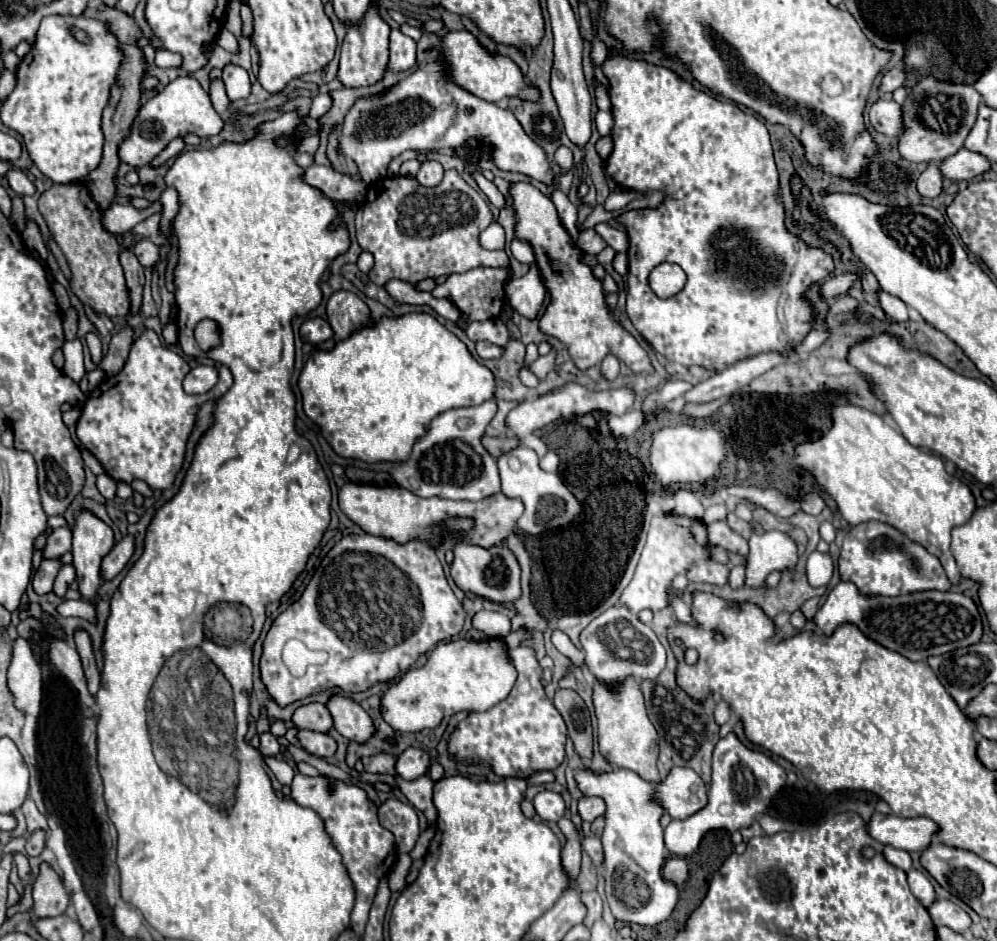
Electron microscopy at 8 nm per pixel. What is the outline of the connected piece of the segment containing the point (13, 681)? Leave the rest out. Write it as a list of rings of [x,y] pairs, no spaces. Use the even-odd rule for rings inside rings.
[[[23,638],[15,640],[7,682],[15,696],[15,706],[23,714],[31,714],[37,718],[41,712],[41,700],[43,700],[43,676],[31,654],[29,642]]]

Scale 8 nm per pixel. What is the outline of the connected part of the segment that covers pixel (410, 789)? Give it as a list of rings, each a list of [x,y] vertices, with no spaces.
[[[393,774],[395,776],[395,782],[399,786],[399,790],[405,794],[405,798],[417,808],[421,810],[427,820],[431,820],[435,824],[437,820],[437,808],[433,804],[433,780],[427,778],[427,776],[421,776],[421,778],[415,778],[415,780],[403,780],[401,776]]]

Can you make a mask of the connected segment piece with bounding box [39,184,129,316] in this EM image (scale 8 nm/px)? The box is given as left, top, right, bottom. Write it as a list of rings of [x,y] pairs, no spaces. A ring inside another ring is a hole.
[[[53,184],[47,192],[41,194],[39,212],[43,214],[51,236],[55,238],[55,242],[59,244],[59,248],[63,250],[63,254],[65,254],[65,258],[69,262],[69,268],[71,268],[69,286],[71,286],[73,294],[85,306],[93,308],[95,314],[127,316],[127,312],[129,312],[129,294],[127,294],[127,286],[125,286],[125,278],[123,278],[123,268],[119,264],[119,242],[117,242],[115,236],[111,236],[109,232],[103,230],[103,226],[101,226],[101,210],[91,200],[87,188],[81,186],[81,184]]]

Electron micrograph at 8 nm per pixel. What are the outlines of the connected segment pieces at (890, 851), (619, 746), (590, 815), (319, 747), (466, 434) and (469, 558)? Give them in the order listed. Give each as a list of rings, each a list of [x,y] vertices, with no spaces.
[[[885,846],[883,854],[885,854],[887,862],[891,862],[891,864],[895,864],[897,868],[909,872],[909,868],[911,868],[911,854],[909,854],[909,852],[899,850],[899,848],[893,848],[893,846]]]
[[[627,678],[623,680],[623,684],[615,690],[609,690],[607,686],[595,682],[595,714],[597,714],[597,722],[599,722],[599,750],[601,756],[615,768],[627,768],[637,772],[643,780],[657,784],[661,782],[659,778],[659,770],[657,770],[657,756],[659,756],[659,738],[657,738],[657,730],[651,724],[647,710],[645,710],[645,702],[643,702],[643,694],[639,688],[639,682],[635,678]]]
[[[583,796],[579,800],[579,816],[583,818],[583,822],[591,822],[597,816],[605,814],[605,802],[603,798],[597,796]]]
[[[299,730],[297,738],[299,738],[301,746],[303,746],[309,754],[313,754],[313,756],[317,756],[317,758],[331,758],[331,756],[335,754],[337,744],[335,744],[335,740],[333,740],[329,734],[311,732],[311,730]]]
[[[487,400],[479,406],[455,408],[437,416],[429,424],[425,436],[415,442],[411,456],[393,468],[391,476],[395,484],[415,492],[417,496],[439,496],[451,500],[483,500],[499,492],[501,480],[497,462],[481,444],[481,436],[495,412],[495,400]]]
[[[457,542],[453,552],[455,552],[455,560],[451,564],[451,578],[463,592],[471,592],[475,596],[501,602],[501,604],[513,602],[521,596],[521,586],[519,586],[521,570],[517,558],[511,554],[509,548],[499,546],[499,548],[485,550],[479,546],[471,546],[467,542]]]

